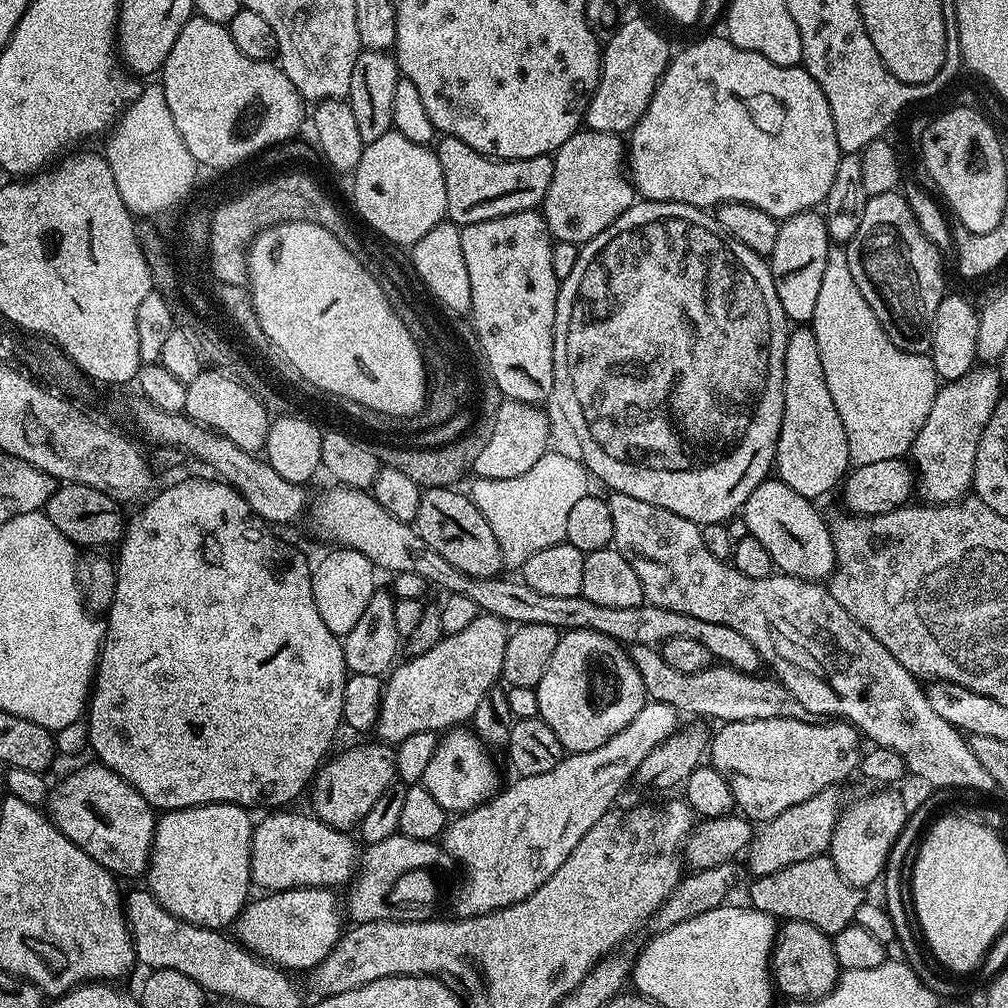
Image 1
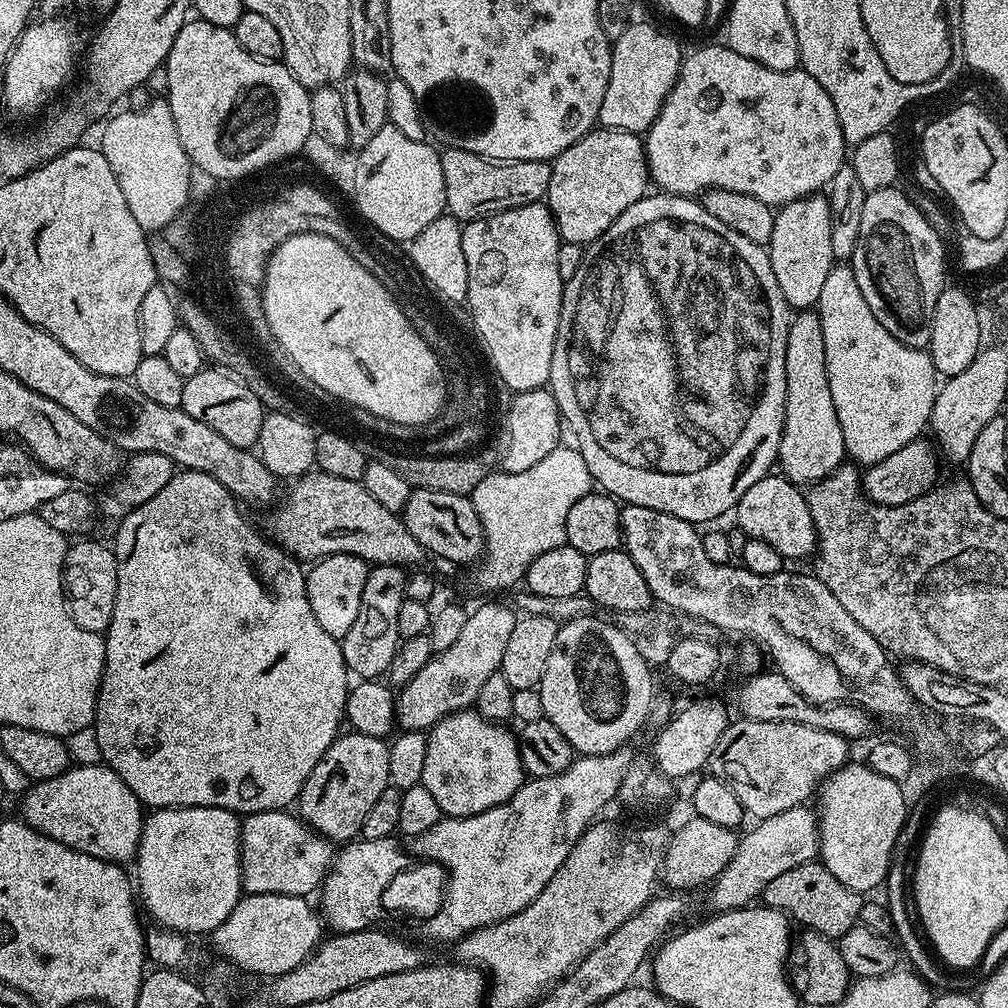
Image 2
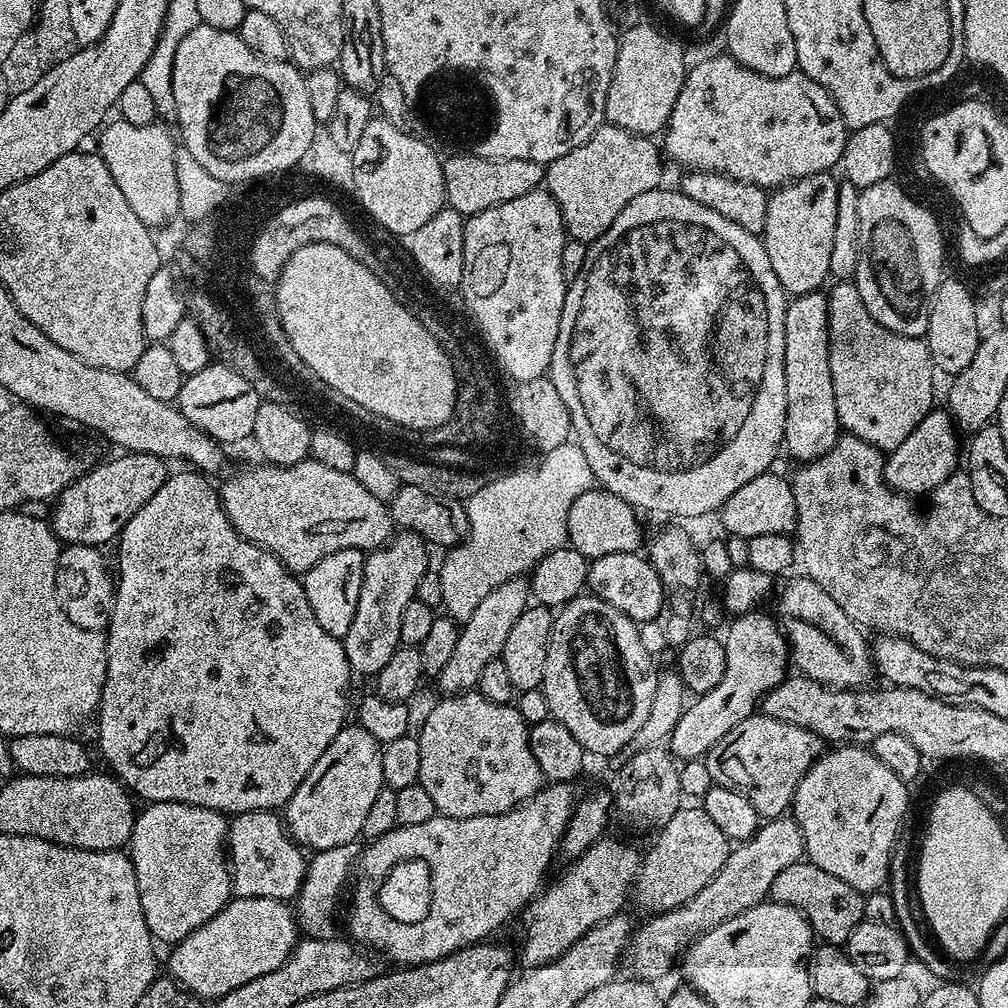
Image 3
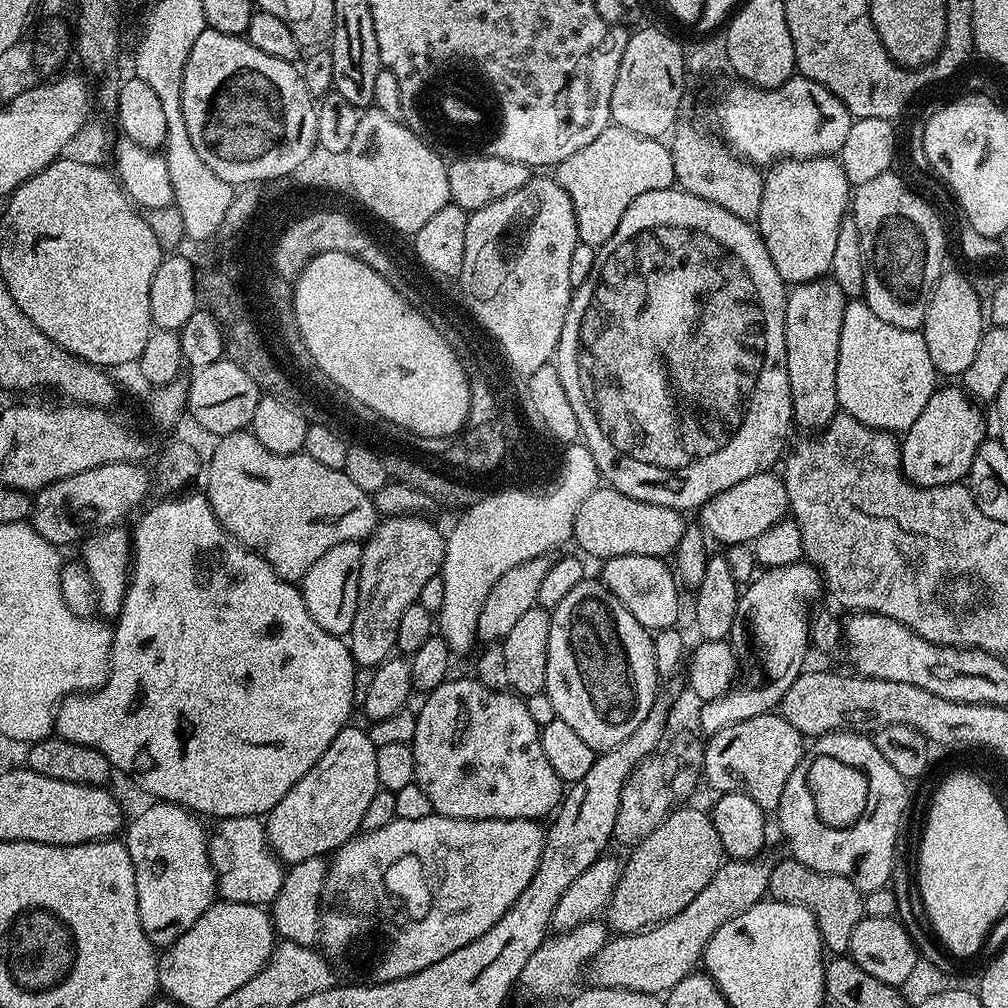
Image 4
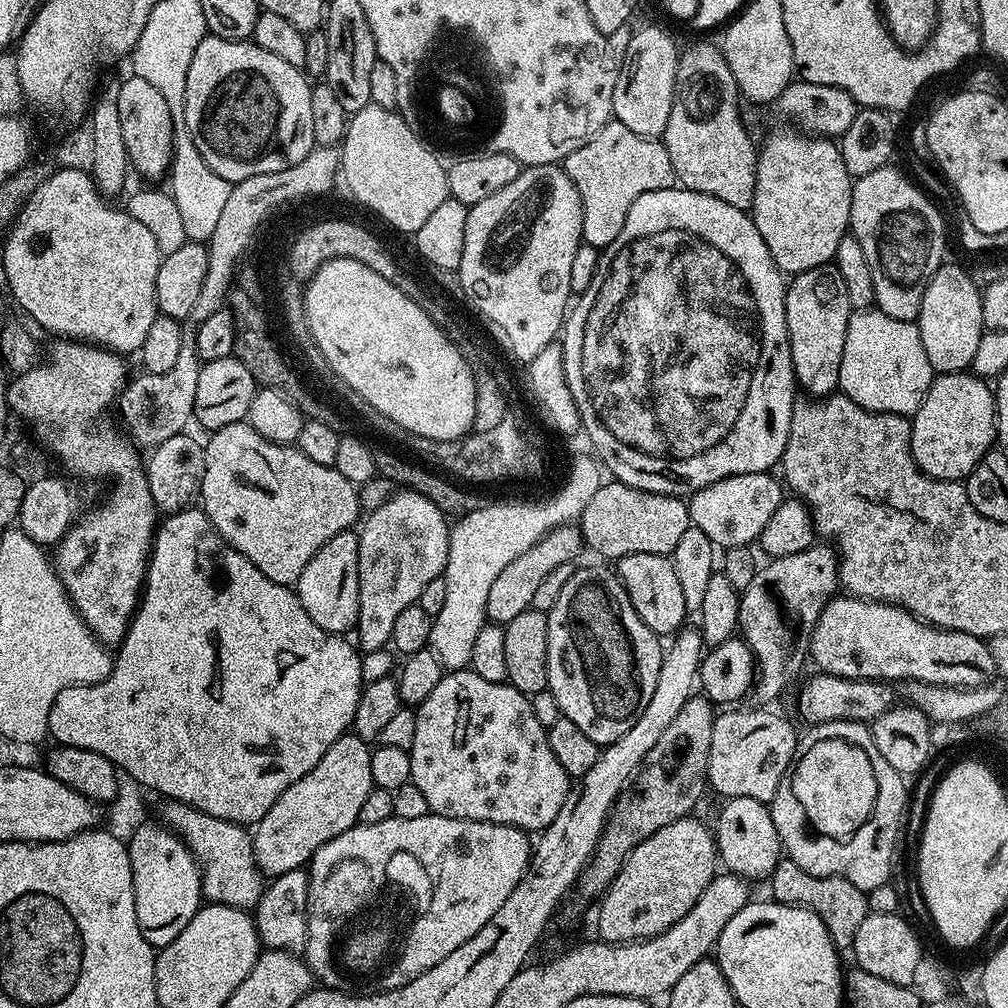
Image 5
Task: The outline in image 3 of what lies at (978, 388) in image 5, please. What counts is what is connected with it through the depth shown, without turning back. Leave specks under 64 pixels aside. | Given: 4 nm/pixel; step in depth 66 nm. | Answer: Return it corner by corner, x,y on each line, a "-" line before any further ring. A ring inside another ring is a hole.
933,410
906,434
906,442
898,446
887,457
884,466
884,480
889,488
896,492
903,492
904,495
913,498
927,497
946,478
950,478
957,472
962,464
962,440
961,433
947,411

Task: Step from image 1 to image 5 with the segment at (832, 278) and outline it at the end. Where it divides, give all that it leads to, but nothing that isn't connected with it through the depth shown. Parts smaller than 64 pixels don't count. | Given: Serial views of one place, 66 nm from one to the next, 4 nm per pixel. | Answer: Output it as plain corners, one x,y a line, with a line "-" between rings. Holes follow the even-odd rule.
873,306
853,311
846,326
839,391
867,412
913,417
922,406
934,373
922,346
922,334
911,320
890,318

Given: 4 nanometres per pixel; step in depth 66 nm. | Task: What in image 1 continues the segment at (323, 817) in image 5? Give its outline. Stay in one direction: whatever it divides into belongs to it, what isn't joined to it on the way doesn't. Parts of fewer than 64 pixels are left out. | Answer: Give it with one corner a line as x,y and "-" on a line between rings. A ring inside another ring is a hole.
383,742
375,743
348,748
321,764
311,785
310,796
312,792
311,811
322,823
336,829
355,829
360,819
370,811
370,806
374,806
374,801
381,796
382,790
397,783
395,747

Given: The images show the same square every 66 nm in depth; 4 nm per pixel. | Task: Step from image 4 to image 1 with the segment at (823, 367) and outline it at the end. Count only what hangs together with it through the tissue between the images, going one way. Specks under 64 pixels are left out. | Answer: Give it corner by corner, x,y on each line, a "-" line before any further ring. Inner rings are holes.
793,327
789,331
786,342
784,413
776,443
775,475
783,484
790,486
790,490
798,490
798,494
809,498
817,498
816,496
826,495
835,484
837,487
849,468
846,430
842,430
842,418
838,418
838,410
834,410
834,398
830,398
830,390
826,386
826,374
822,374
822,358
818,354
818,342
814,338
811,327

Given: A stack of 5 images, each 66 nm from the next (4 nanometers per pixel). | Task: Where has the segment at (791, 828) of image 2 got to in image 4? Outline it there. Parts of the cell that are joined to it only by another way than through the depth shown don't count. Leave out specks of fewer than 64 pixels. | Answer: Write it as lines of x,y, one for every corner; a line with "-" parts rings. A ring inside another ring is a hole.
764,858
729,859
721,864
718,874
706,882
702,894
698,894
686,910
674,914
674,918
642,932
616,934
608,939
587,966
587,983
594,988
638,990
651,996
668,993
682,978
697,971
710,938
718,934
718,926
726,926
730,918
738,918
738,914
765,899
771,873
772,864

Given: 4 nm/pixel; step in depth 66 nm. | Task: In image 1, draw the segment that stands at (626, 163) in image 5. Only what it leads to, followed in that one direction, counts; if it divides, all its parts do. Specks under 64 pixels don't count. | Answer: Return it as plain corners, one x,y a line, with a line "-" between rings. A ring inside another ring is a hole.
591,130
576,132
566,138
566,142
562,142
560,149
554,153
552,165
554,174
544,195
542,215
548,224
548,231
552,233
553,241
582,246
602,234
606,226
610,226
628,207
637,203
638,193
626,171
626,144
617,133

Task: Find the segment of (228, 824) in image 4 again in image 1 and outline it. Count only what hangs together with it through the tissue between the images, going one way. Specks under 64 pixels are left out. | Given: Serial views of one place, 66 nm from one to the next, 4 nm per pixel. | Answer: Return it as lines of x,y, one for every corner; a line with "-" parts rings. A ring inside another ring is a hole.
276,810
270,813
267,813
266,817
264,817
261,821
260,819
255,823
252,831
252,840
251,840
251,876
252,882
255,887
262,887
263,891
266,892
282,892
286,889
292,888
301,888
301,887
331,887
336,888
337,885
345,882
349,883
354,877
358,870
358,865
360,862
360,846
357,842
357,839
350,835
347,831
343,829
336,829
334,827
330,827
326,823
322,823
319,819
315,817
315,815
306,813
304,815
298,812
288,812
292,810

